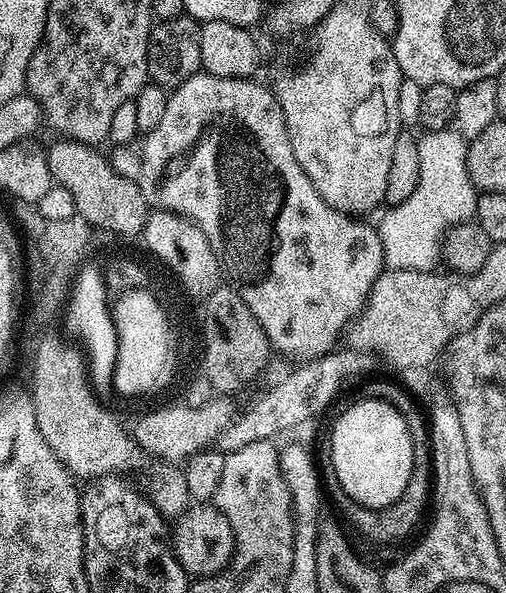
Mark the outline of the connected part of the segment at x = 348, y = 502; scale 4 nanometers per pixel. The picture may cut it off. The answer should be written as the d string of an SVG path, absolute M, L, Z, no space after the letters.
M413 454L413 472L409 476L409 484L405 492L393 504L382 506L380 510L374 510L368 506L360 506L357 500L353 500L341 488L335 471L327 468L322 471L321 481L325 487L325 494L328 499L335 501L335 506L347 517L346 525L356 530L363 538L371 542L399 542L407 538L415 530L415 525L423 518L423 513L428 513L429 503L433 498L433 471L419 470L419 454Z

